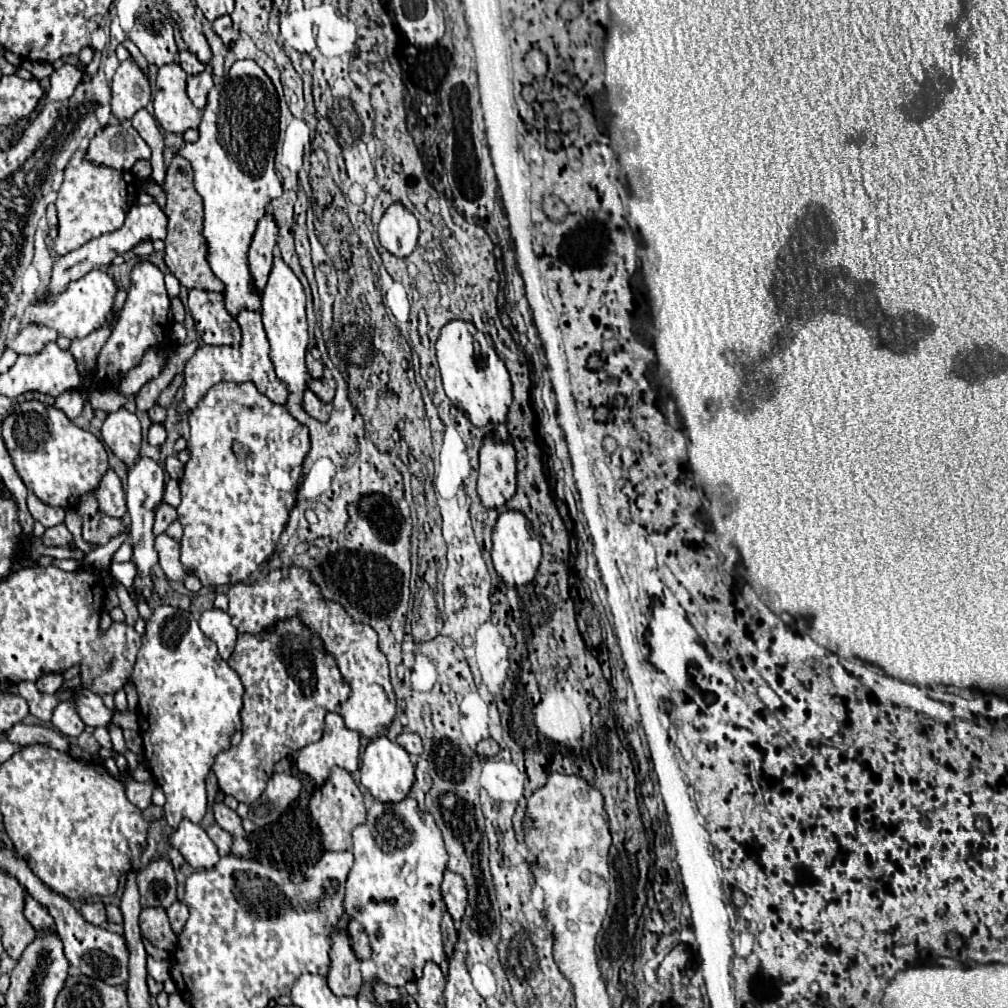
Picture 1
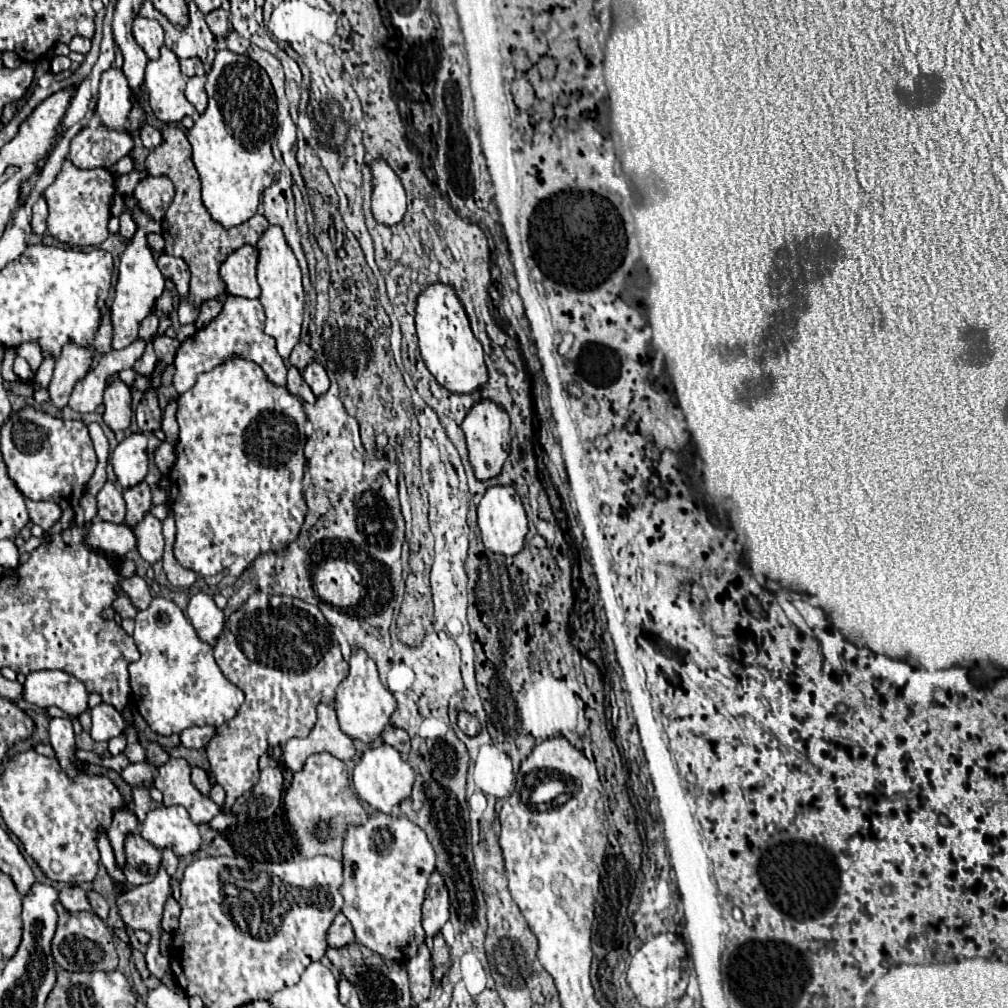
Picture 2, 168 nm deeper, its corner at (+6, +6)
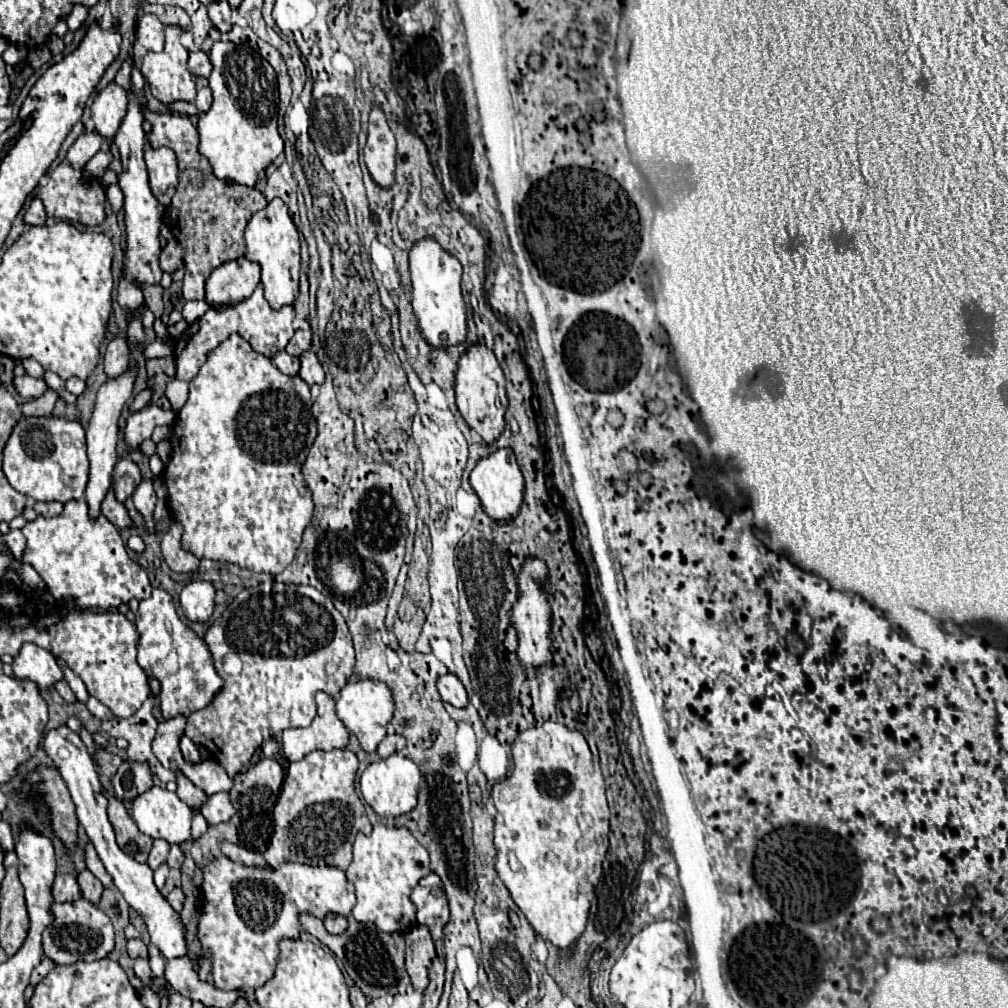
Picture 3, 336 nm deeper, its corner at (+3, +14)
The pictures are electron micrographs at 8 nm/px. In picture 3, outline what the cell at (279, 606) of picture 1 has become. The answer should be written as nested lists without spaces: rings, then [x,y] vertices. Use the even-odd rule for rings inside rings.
[[[355,681],[355,683],[347,683],[337,699],[337,717],[343,721],[343,725],[347,727],[349,733],[353,733],[359,739],[359,745],[367,751],[373,753],[377,749],[377,745],[381,743],[381,739],[385,737],[387,731],[387,723],[393,717],[393,697],[391,697],[391,689],[381,683],[381,681]]]

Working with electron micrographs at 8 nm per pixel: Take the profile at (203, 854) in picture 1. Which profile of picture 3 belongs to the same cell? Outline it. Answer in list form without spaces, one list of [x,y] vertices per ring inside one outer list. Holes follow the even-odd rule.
[[[153,785],[133,799],[133,819],[141,833],[169,843],[185,843],[191,837],[193,813],[175,793]]]

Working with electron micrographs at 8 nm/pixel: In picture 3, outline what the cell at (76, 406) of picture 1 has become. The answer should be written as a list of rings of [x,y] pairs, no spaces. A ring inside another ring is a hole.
[[[29,375],[13,377],[13,387],[21,397],[41,397],[47,391],[47,383],[43,379],[33,379]]]

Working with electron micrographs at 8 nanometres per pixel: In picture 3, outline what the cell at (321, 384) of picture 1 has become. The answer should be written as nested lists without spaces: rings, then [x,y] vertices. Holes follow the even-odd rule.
[[[305,351],[301,357],[301,369],[299,369],[299,377],[307,383],[307,385],[315,385],[315,383],[323,383],[325,373],[321,369],[321,363],[317,361],[313,351]]]

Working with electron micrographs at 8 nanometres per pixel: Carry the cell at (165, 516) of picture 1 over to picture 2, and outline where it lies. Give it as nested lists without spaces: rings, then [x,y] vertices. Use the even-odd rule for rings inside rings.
[[[142,481],[132,489],[124,491],[124,501],[126,501],[126,519],[124,525],[134,529],[138,521],[152,509],[152,491],[150,487]]]

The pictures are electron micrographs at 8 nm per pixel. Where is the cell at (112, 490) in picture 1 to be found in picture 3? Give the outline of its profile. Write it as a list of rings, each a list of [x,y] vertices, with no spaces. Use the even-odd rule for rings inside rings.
[[[113,491],[107,493],[107,497],[103,499],[103,505],[101,505],[101,513],[117,527],[117,529],[129,529],[133,525],[127,509],[123,503],[119,503],[113,495]]]

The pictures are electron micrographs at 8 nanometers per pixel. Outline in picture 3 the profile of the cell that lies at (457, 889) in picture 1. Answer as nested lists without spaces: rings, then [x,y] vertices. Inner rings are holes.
[[[435,873],[423,877],[413,889],[411,901],[417,907],[417,921],[421,925],[427,925],[435,943],[441,945],[443,927],[449,921],[449,905],[441,879]]]

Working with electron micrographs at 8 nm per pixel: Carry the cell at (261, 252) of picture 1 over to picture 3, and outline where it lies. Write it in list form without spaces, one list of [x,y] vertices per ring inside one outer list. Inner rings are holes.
[[[239,257],[219,265],[205,283],[205,301],[215,309],[225,309],[249,297],[259,285],[259,265]]]

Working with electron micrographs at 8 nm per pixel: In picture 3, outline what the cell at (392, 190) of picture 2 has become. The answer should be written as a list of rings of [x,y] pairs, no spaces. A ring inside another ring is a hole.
[[[373,105],[369,115],[369,135],[363,155],[375,183],[381,187],[391,187],[395,177],[395,137],[379,105]]]

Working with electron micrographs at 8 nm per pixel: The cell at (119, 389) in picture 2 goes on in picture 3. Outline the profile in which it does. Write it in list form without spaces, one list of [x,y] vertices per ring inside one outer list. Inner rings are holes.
[[[115,337],[109,341],[107,349],[105,349],[105,373],[107,377],[117,377],[121,373],[125,373],[127,365],[129,365],[129,347],[127,341],[123,337]]]

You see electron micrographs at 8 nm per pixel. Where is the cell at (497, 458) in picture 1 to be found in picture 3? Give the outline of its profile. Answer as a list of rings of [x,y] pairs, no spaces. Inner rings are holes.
[[[477,343],[465,349],[465,353],[457,361],[455,371],[455,395],[457,407],[471,429],[475,429],[485,443],[493,443],[505,425],[505,409],[507,409],[507,395],[505,395],[505,377],[495,359],[495,353],[485,345]]]

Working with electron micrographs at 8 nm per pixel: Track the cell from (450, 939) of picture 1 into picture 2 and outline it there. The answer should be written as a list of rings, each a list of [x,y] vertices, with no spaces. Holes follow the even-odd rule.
[[[442,933],[434,935],[434,943],[432,943],[432,963],[434,963],[434,979],[440,981],[446,971],[450,969],[452,961],[450,961],[450,947],[446,945]]]

